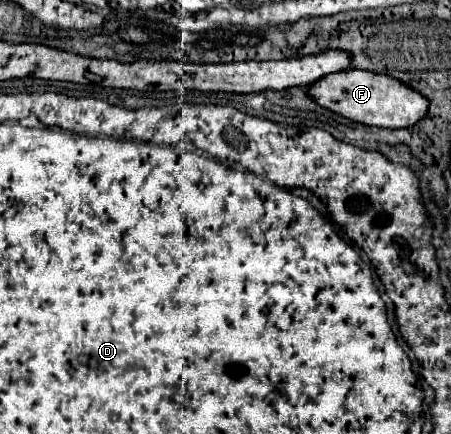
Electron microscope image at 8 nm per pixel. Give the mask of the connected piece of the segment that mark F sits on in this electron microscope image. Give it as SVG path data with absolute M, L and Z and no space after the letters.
M337 71L331 75L321 77L321 81L315 81L307 89L309 97L333 111L339 113L341 117L363 123L367 127L383 127L383 129L401 129L401 127L411 127L425 115L425 97L417 95L411 87L403 85L401 81L389 77L389 75L375 75L375 73L365 73L365 71Z

